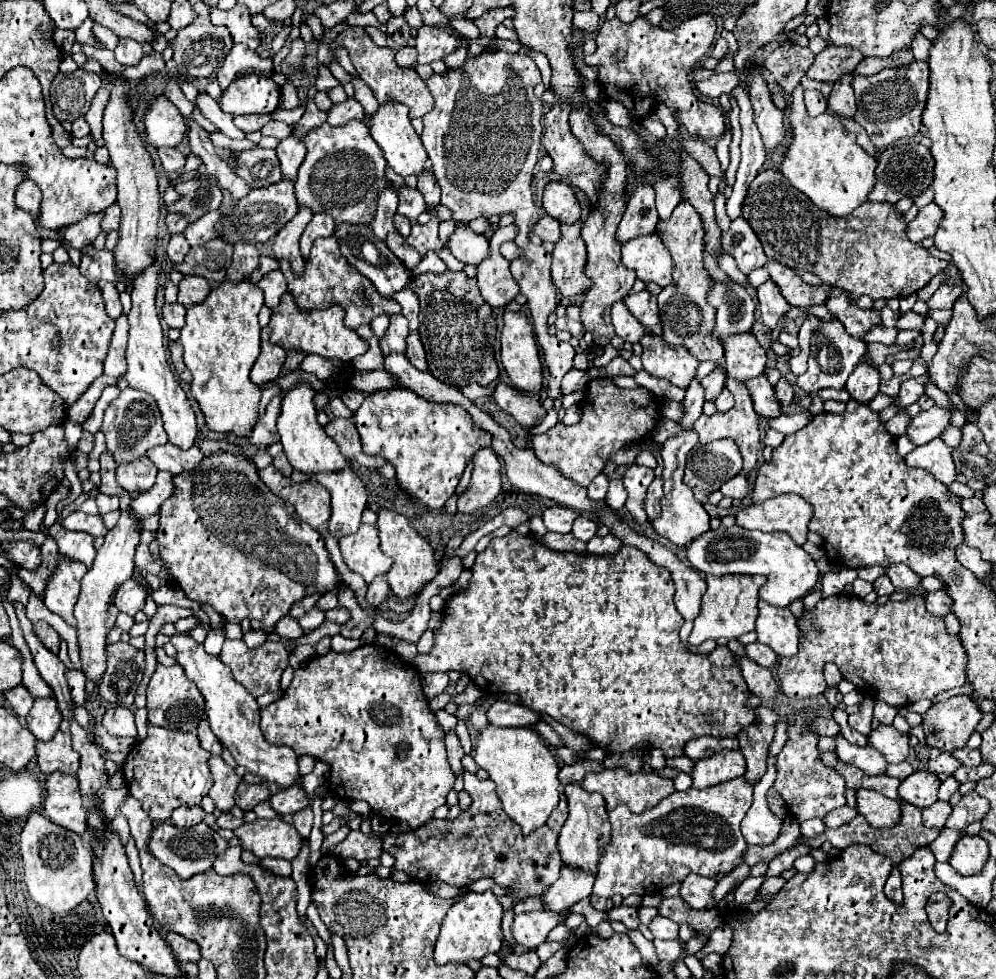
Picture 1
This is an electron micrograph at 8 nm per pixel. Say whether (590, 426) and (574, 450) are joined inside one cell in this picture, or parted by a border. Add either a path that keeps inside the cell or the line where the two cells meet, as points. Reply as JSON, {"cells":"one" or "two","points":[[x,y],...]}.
{"cells":"one","points":[[579,436]]}

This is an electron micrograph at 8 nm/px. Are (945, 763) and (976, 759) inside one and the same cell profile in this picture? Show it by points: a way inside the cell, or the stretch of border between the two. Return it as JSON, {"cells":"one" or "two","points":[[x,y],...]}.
{"cells":"two","points":[[953,754],[953,757],[956,757],[959,761],[961,761],[962,764]]}

